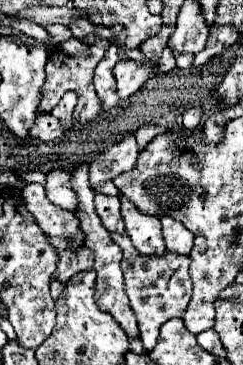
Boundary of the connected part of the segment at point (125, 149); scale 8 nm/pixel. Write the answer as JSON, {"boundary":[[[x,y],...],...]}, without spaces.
{"boundary":[[[125,137],[121,143],[107,147],[95,161],[89,165],[89,183],[91,187],[113,181],[119,173],[127,173],[135,167],[139,149],[135,137]]]}

